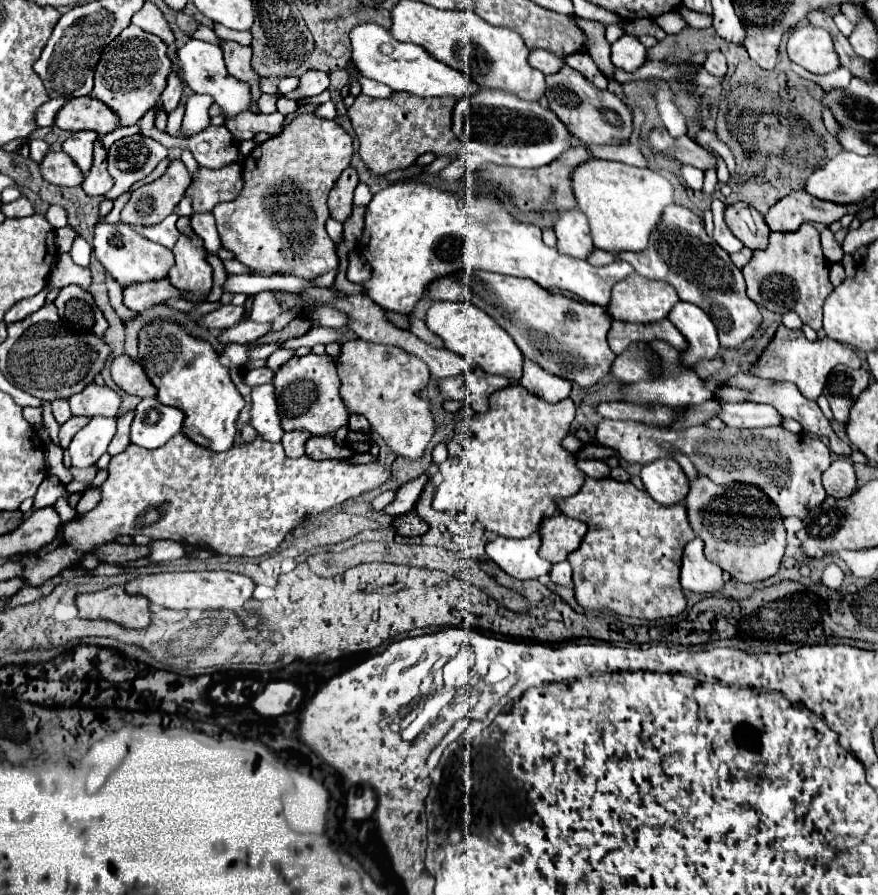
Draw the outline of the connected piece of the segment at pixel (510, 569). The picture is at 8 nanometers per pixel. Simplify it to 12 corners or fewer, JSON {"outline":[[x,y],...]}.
{"outline":[[539,532],[495,538],[487,556],[517,580],[541,578],[551,562],[539,556]]}

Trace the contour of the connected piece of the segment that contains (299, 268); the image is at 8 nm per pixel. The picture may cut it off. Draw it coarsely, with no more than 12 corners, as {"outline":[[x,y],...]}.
{"outline":[[297,114],[213,216],[255,274],[337,268],[327,194],[353,138]]}

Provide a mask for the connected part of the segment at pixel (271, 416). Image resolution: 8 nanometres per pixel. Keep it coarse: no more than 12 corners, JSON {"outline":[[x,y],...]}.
{"outline":[[273,384],[253,388],[251,424],[269,442],[283,428]]}

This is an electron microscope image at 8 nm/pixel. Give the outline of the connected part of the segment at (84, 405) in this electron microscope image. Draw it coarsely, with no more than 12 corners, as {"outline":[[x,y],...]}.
{"outline":[[87,384],[69,402],[75,416],[117,416],[121,396]]}

